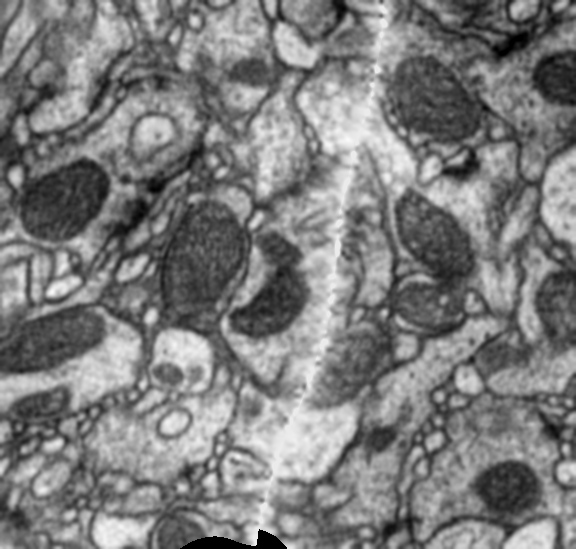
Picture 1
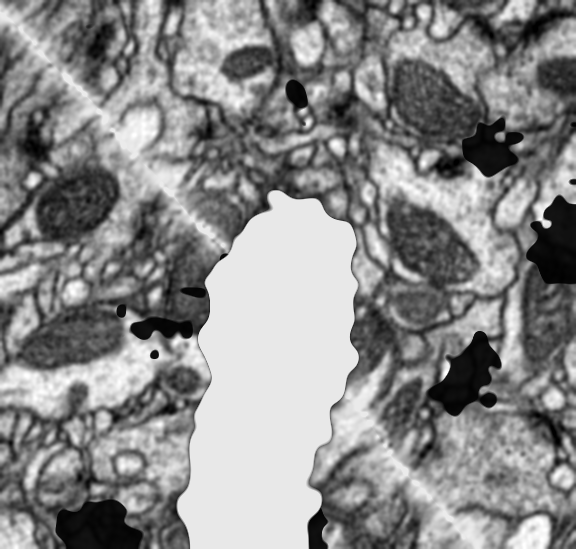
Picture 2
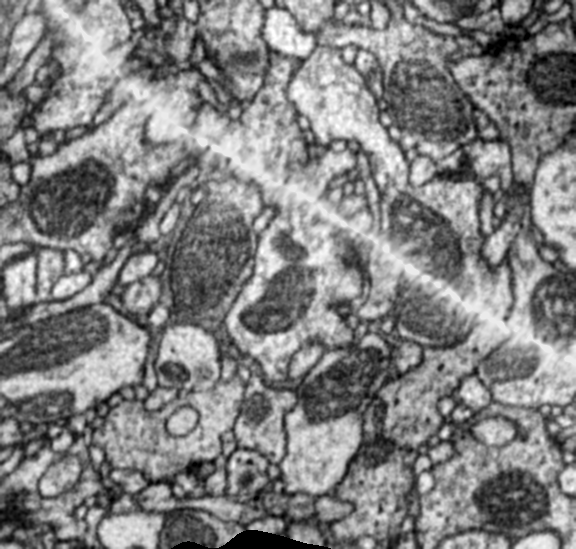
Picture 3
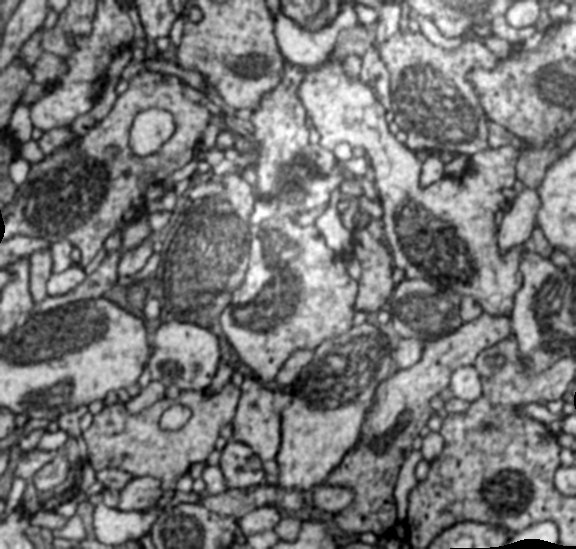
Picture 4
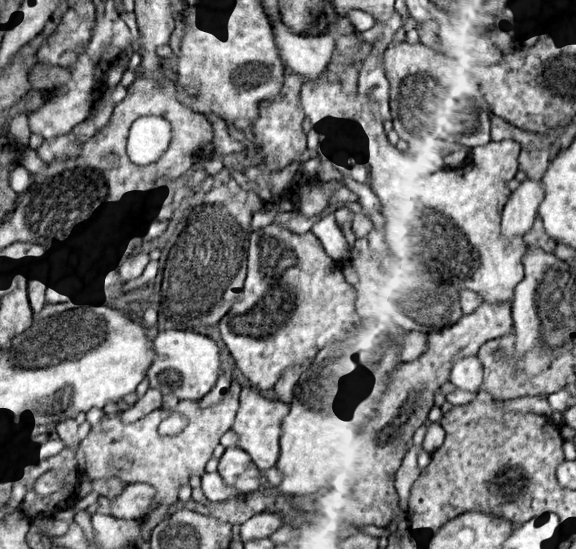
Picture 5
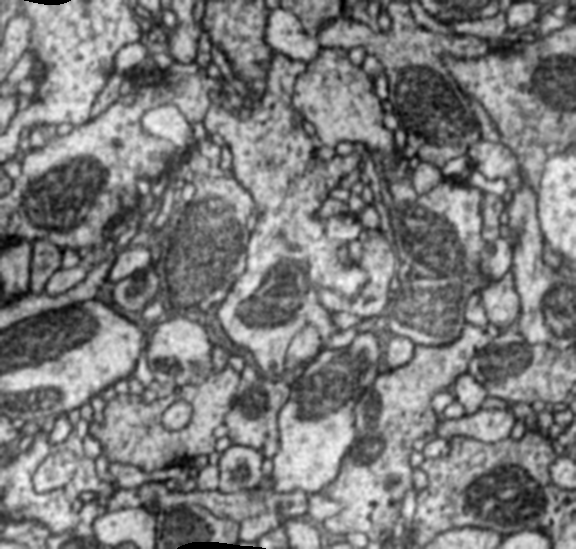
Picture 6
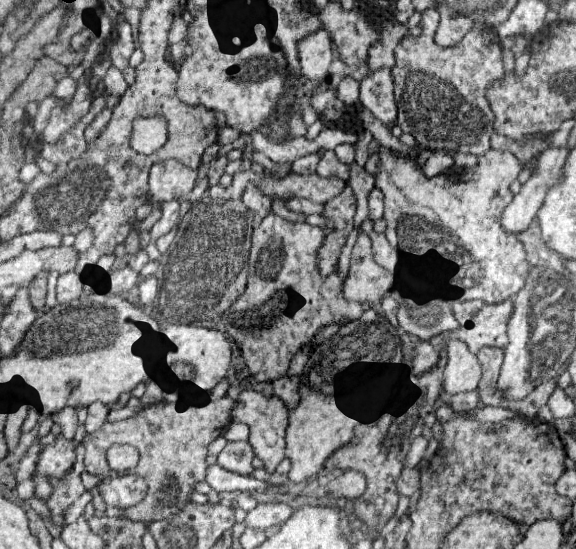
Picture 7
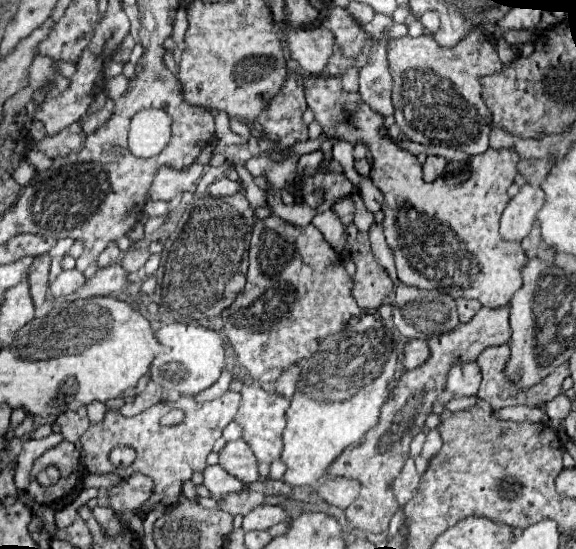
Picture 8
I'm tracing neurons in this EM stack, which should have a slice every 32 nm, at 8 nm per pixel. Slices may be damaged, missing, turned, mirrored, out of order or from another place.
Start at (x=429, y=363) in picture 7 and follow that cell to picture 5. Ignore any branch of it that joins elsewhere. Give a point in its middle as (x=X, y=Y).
(x=414, y=343)

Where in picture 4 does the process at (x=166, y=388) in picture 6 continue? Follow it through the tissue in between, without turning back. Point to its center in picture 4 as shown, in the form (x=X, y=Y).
(x=155, y=392)

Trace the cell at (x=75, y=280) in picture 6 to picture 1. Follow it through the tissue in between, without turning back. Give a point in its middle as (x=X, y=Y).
(x=57, y=290)

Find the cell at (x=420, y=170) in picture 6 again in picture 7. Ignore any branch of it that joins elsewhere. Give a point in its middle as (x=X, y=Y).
(x=442, y=160)

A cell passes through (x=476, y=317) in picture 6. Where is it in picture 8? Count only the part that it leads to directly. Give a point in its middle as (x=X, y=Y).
(x=467, y=309)

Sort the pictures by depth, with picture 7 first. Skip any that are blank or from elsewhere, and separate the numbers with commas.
7, 2, 8, 5, 4, 1, 3, 6

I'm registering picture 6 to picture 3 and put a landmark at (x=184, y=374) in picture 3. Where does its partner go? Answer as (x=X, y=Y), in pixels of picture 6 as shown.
(x=178, y=369)

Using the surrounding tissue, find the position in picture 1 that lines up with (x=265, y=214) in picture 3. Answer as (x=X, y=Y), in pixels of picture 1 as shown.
(x=257, y=216)

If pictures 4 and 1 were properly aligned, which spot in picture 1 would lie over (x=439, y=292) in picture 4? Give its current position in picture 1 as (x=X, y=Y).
(x=440, y=286)

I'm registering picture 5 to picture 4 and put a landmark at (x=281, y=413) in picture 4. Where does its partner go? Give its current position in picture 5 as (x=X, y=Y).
(x=279, y=420)

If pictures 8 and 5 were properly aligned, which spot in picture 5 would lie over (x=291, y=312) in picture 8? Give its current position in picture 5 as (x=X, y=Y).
(x=289, y=319)

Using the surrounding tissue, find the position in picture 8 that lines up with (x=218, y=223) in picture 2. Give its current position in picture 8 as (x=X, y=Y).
(x=227, y=228)

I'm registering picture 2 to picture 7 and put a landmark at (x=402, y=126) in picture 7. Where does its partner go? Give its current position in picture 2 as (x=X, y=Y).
(x=395, y=119)

